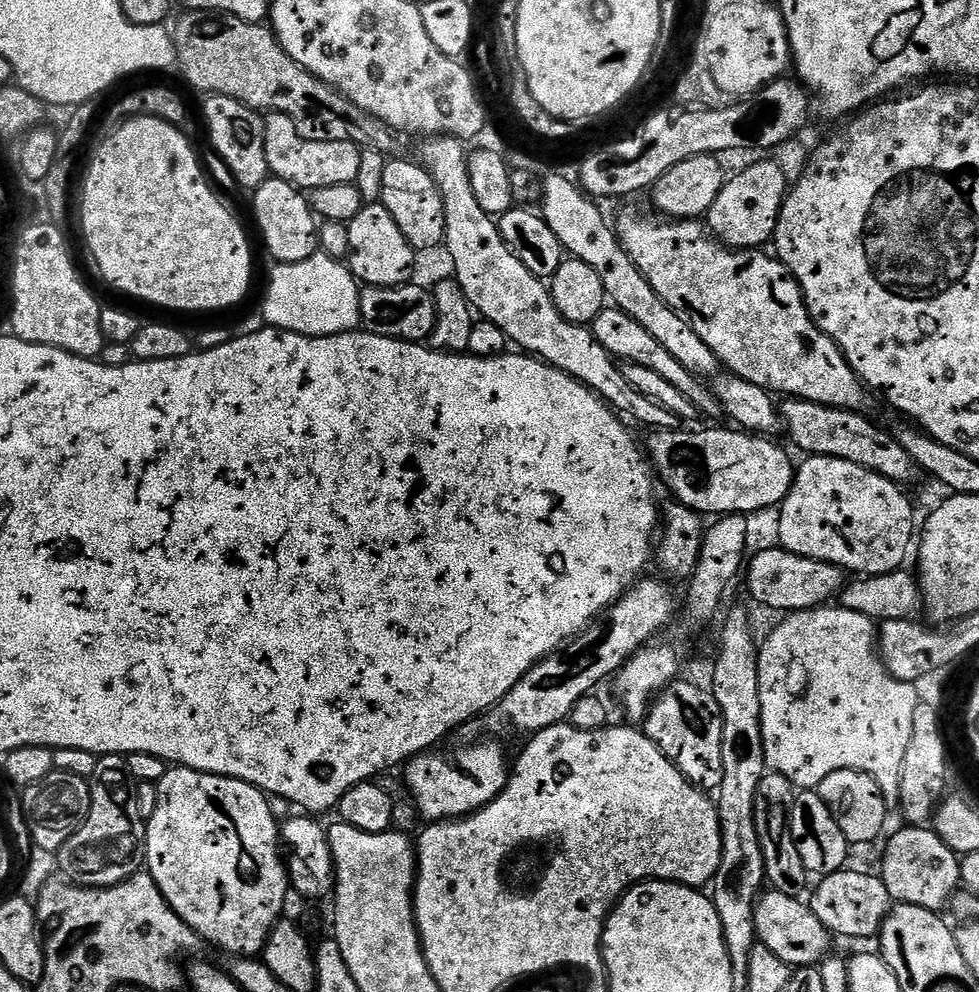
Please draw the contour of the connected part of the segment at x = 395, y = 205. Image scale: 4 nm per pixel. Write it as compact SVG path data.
M392 158L388 160L386 171L382 177L382 194L379 203L390 210L394 222L398 222L398 230L406 234L406 242L415 249L443 245L444 242L444 207L442 194L434 182L434 178L419 163L411 164L408 158Z

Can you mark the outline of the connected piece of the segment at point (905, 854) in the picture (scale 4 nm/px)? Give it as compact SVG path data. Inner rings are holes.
M903 827L892 837L887 837L889 840L884 848L884 861L878 869L880 879L886 890L890 890L893 901L922 906L931 912L947 909L961 887L961 857L950 846L946 846L943 838L931 827Z

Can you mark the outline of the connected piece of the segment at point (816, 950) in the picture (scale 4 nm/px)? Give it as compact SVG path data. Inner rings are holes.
M775 890L765 891L756 905L756 939L774 950L782 962L793 966L819 965L833 951L831 948L834 943L832 933L822 926L822 922L818 922L803 899Z

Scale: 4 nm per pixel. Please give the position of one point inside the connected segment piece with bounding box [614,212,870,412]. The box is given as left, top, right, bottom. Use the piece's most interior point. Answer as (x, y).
(745, 305)

